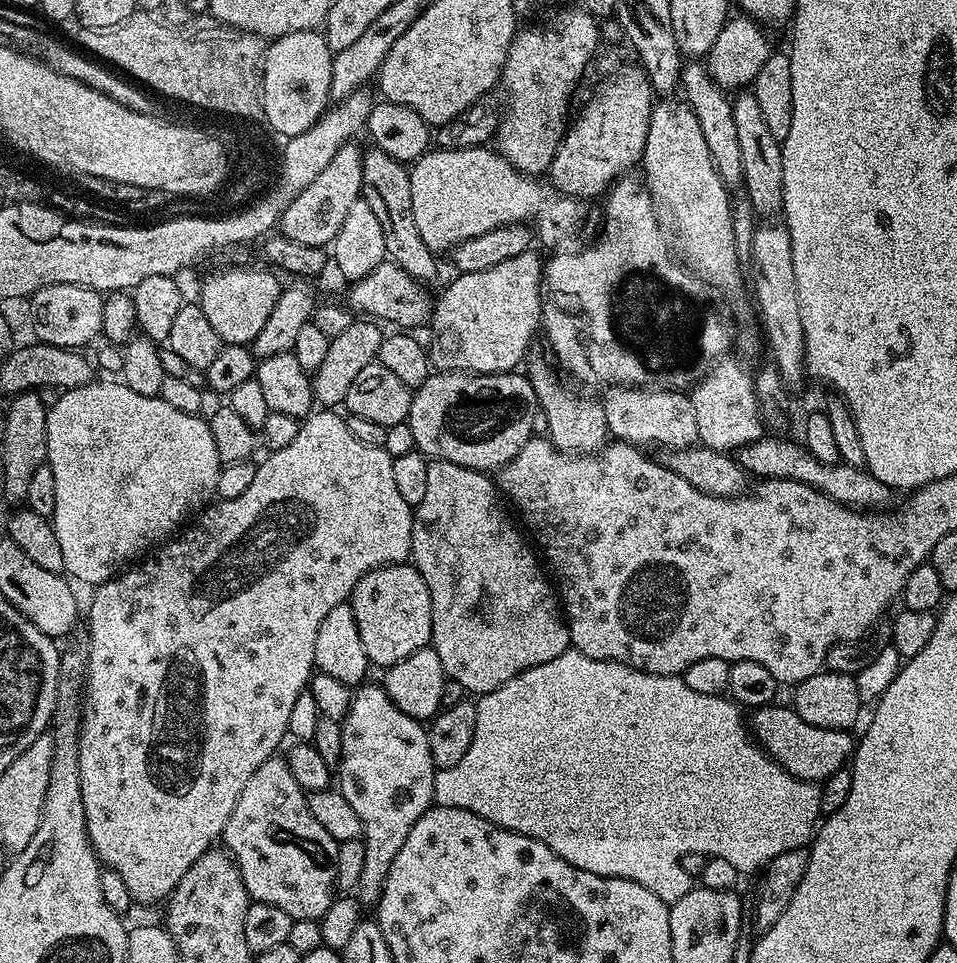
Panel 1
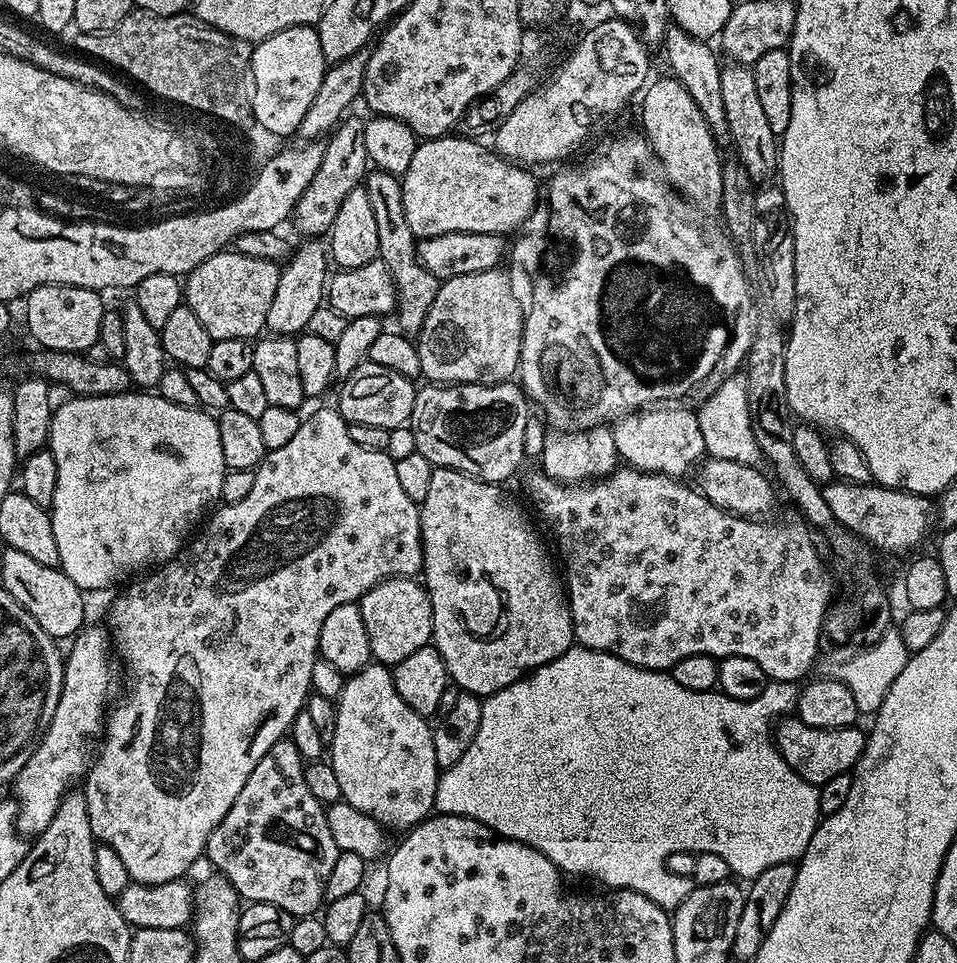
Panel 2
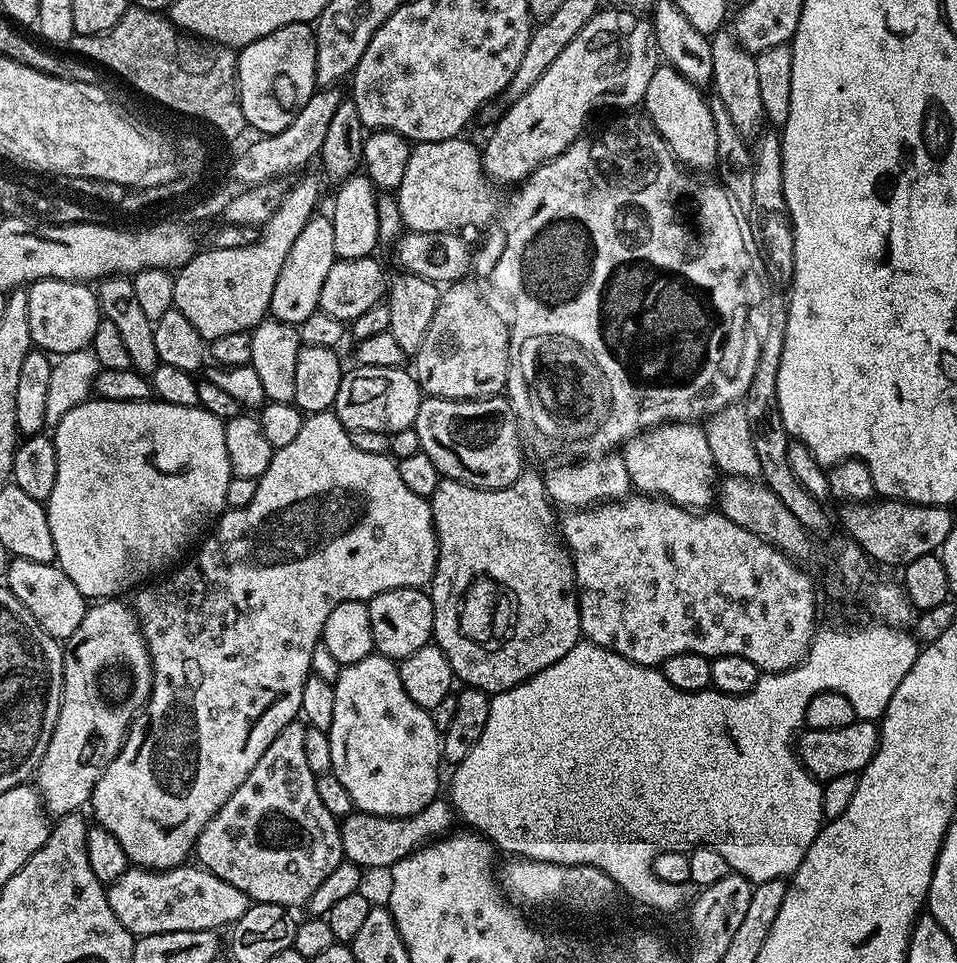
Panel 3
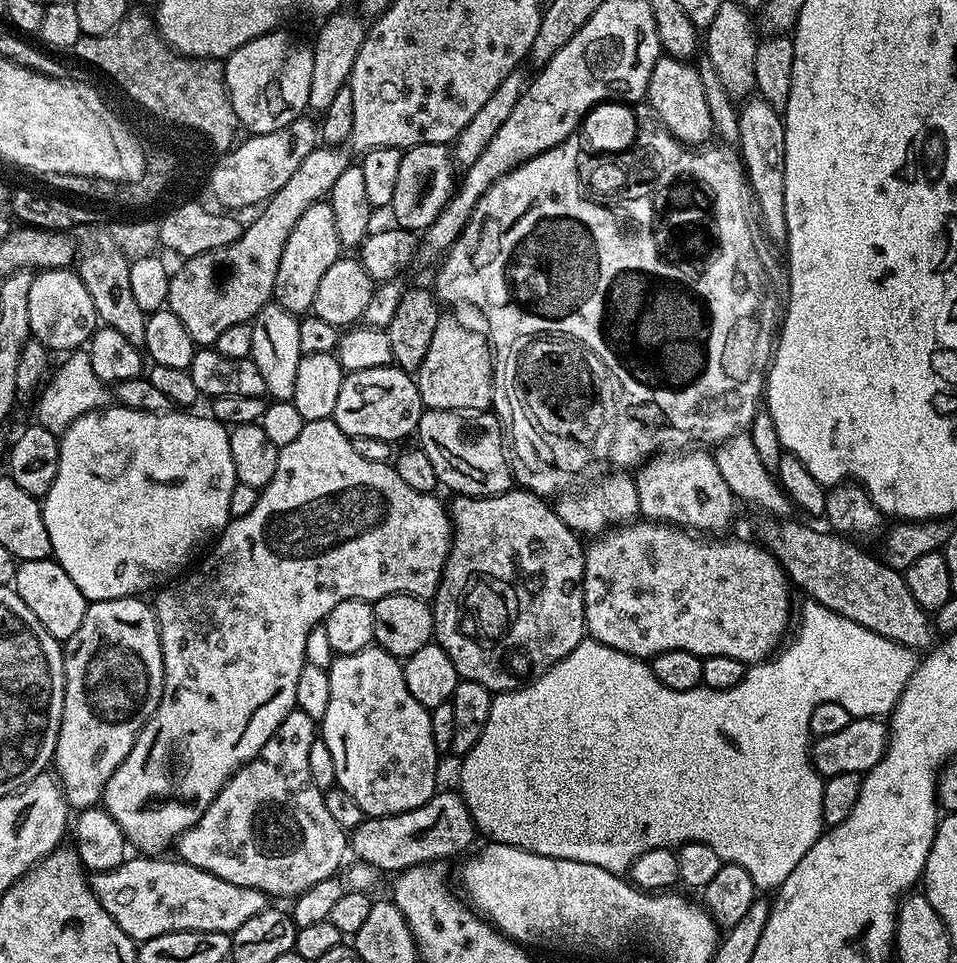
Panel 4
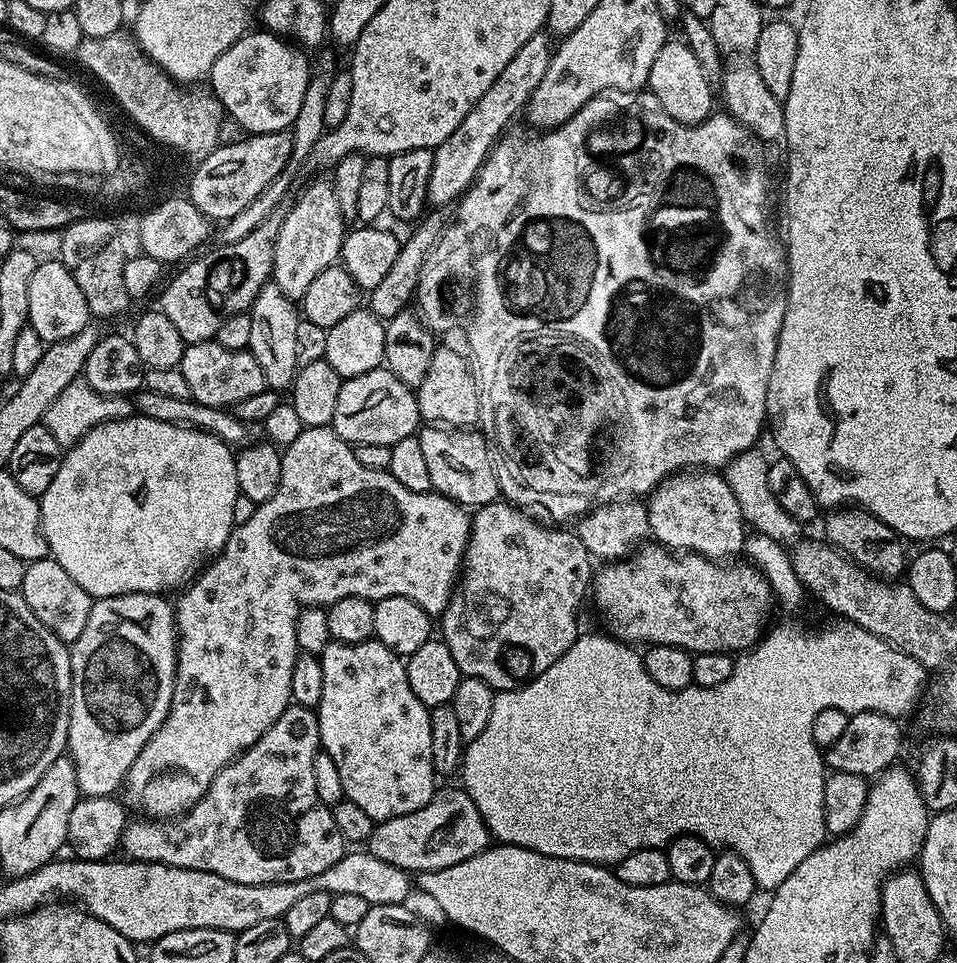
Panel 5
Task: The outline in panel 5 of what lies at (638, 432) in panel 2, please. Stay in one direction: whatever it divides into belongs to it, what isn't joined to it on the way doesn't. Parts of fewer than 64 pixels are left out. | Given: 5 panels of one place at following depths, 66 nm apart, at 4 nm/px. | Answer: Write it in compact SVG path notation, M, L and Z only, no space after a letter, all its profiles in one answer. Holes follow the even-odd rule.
M716 470L699 474L673 474L657 484L646 500L651 539L680 554L707 556L717 562L744 552L746 523L738 500L725 477Z

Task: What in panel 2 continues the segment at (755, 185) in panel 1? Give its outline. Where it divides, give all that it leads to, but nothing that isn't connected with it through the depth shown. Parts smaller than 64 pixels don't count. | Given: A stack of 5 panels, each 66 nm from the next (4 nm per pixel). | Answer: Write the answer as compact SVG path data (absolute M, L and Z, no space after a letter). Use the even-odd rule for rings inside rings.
M728 62L721 67L722 102L726 105L726 122L728 123L728 140L736 143L735 155L739 157L745 172L749 174L753 185L760 186L777 175L780 162L778 137L764 113L758 93L754 74L746 64Z

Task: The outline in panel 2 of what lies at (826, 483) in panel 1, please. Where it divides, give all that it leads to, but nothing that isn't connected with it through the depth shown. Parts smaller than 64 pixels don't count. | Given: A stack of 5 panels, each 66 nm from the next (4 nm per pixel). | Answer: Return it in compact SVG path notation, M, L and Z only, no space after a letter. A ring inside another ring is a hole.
M832 480L821 487L821 492L833 518L877 551L902 554L918 547L925 540L936 516L929 497L916 496L913 492L888 488L875 482L856 484Z

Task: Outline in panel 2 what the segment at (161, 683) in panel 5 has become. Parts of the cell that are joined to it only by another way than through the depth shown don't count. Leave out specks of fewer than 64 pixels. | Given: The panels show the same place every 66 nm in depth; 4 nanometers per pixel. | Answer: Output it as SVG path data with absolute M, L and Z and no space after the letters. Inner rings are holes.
M85 626L76 633L71 644L72 649L66 652L64 660L64 688L54 718L50 718L44 737L14 781L14 799L18 805L16 828L25 838L35 838L44 832L46 826L50 826L50 818L54 818L54 810L63 802L64 793L75 785L72 784L75 780L77 783L87 776L98 748L97 741L95 744L92 739L103 733L106 705L117 695L116 687L120 684L121 665L114 655L107 627Z

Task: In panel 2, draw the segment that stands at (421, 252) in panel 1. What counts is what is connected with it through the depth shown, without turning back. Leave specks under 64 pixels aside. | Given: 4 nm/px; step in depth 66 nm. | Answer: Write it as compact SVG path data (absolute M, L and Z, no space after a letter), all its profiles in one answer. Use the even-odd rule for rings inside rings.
M372 170L365 175L362 187L370 194L370 206L374 210L374 219L378 221L378 259L388 268L394 278L398 293L398 307L394 313L399 331L405 334L419 333L422 322L426 322L426 314L430 310L430 302L434 302L434 294L438 294L442 281L426 266L422 266L418 251L418 237L410 230L410 222L406 222L406 210L402 206L401 177Z

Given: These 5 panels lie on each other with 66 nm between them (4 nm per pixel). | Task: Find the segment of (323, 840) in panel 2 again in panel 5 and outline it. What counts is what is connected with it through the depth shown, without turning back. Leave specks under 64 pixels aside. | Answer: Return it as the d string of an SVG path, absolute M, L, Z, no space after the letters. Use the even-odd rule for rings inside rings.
M292 704L280 715L278 722L274 722L270 726L270 730L266 730L266 734L262 734L262 738L258 738L258 742L254 742L254 746L250 746L247 750L241 752L235 760L229 762L217 774L214 782L210 782L210 790L206 790L206 794L189 812L185 812L183 816L165 820L160 818L133 819L128 827L124 829L124 838L122 841L123 855L128 860L141 860L142 862L150 862L151 864L169 864L170 866L185 868L186 870L202 870L210 874L218 874L222 878L230 878L230 882L242 882L243 884L285 884L286 882L298 882L299 880L314 878L318 874L322 874L322 870L330 870L330 866L334 866L334 862L338 862L338 858L344 856L346 842L334 822L331 807L324 804L321 798L318 798L317 787L314 784L314 760L315 756L321 750L319 715L311 708L303 708L300 704Z

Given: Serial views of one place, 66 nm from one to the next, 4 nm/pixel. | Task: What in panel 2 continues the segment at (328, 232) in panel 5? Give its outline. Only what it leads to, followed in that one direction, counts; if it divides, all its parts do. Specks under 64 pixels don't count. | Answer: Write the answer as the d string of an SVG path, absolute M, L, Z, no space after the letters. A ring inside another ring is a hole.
M308 238L303 243L281 267L278 290L274 293L274 302L270 302L270 311L266 313L264 326L273 336L295 337L303 333L314 310L318 310L318 306L326 300L326 285L330 279L329 253L319 239Z

